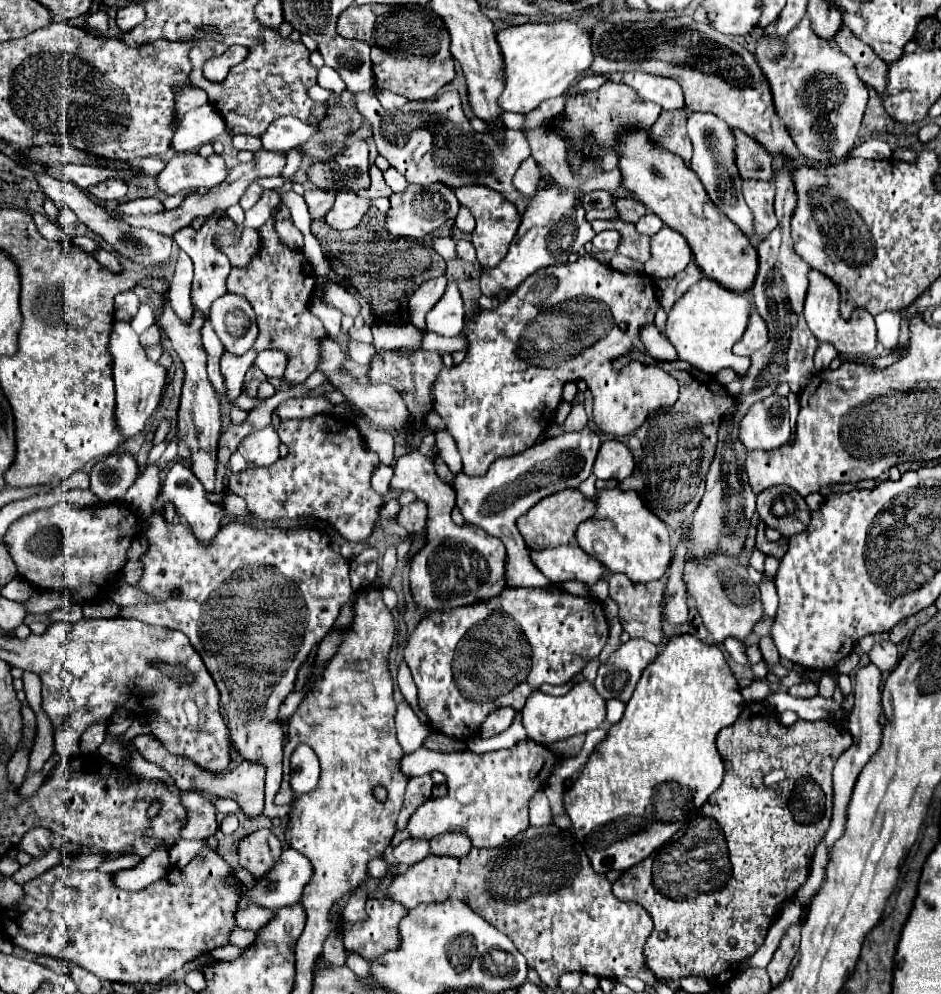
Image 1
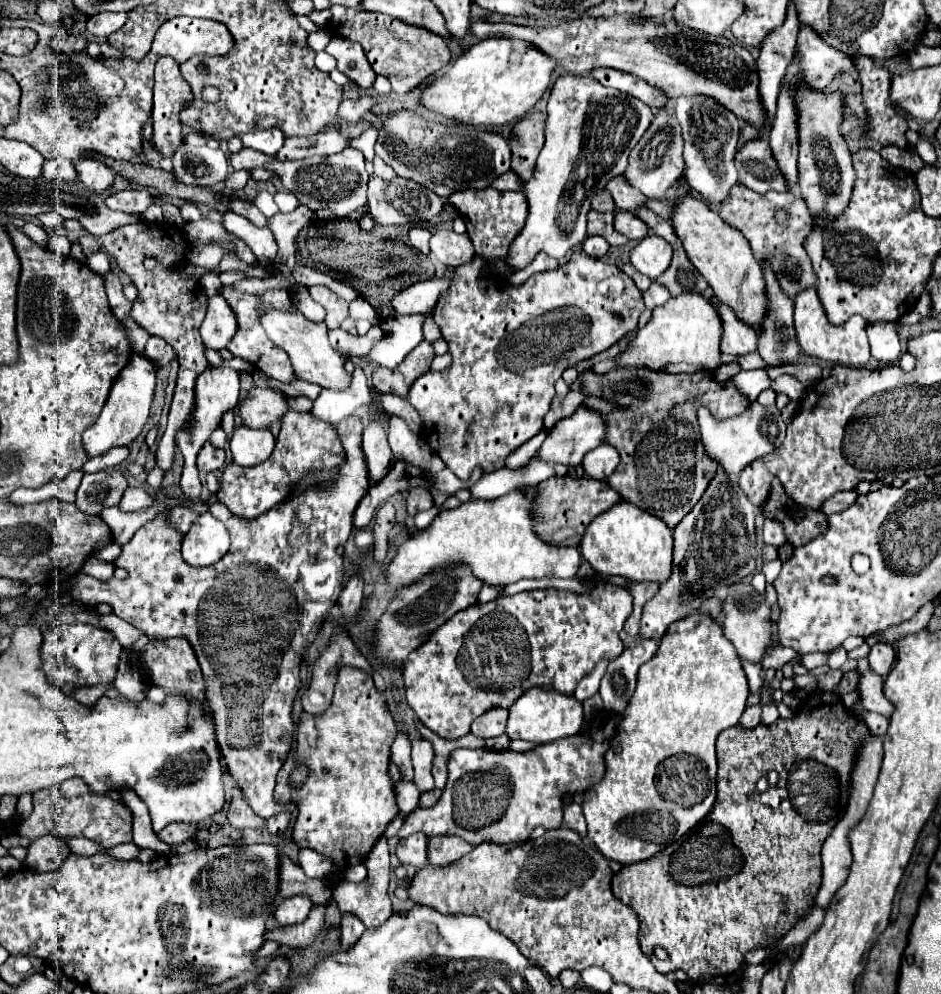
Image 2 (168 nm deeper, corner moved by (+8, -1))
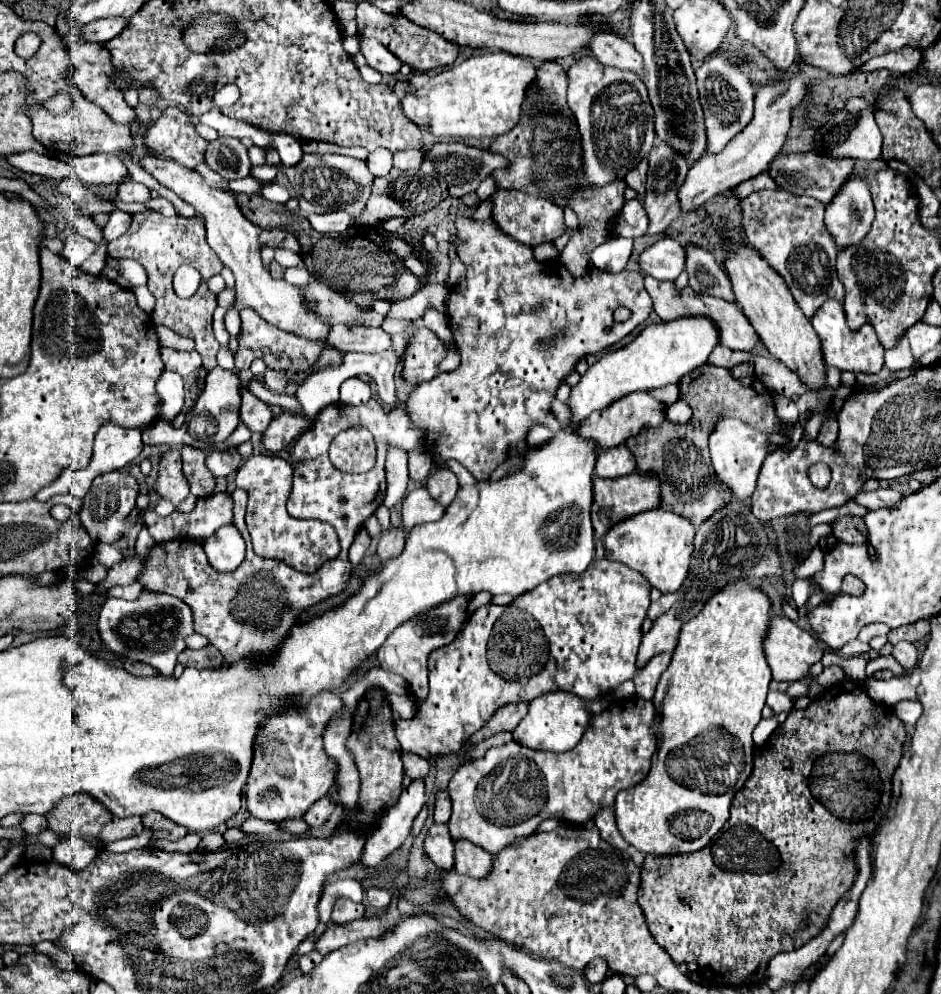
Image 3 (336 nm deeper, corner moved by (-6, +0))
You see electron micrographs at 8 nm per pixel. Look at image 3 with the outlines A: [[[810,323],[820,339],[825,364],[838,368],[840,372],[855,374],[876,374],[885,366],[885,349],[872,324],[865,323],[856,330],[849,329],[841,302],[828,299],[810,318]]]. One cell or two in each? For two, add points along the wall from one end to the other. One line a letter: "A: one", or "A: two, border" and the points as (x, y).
A: one

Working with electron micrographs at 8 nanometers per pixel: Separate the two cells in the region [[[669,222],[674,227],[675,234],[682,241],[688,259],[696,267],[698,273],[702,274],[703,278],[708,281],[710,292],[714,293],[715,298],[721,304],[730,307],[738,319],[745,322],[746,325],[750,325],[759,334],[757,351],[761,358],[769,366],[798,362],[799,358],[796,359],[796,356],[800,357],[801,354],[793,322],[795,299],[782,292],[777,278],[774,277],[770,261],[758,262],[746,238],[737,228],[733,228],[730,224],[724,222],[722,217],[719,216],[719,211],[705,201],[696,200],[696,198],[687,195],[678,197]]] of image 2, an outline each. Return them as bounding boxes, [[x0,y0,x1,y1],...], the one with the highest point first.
[[670,195,769,334],[757,261,801,366]]

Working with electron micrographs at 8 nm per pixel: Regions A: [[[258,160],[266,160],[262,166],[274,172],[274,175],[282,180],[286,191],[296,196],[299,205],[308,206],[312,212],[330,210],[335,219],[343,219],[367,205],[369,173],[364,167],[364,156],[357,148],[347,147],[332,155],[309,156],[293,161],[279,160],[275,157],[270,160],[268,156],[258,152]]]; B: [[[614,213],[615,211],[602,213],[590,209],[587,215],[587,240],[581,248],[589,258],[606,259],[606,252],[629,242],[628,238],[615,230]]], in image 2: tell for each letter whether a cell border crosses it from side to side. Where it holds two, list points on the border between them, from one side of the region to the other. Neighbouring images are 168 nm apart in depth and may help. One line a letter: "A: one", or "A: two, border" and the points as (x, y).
A: one
B: two, border (587, 237), (589, 235), (599, 235), (612, 248)

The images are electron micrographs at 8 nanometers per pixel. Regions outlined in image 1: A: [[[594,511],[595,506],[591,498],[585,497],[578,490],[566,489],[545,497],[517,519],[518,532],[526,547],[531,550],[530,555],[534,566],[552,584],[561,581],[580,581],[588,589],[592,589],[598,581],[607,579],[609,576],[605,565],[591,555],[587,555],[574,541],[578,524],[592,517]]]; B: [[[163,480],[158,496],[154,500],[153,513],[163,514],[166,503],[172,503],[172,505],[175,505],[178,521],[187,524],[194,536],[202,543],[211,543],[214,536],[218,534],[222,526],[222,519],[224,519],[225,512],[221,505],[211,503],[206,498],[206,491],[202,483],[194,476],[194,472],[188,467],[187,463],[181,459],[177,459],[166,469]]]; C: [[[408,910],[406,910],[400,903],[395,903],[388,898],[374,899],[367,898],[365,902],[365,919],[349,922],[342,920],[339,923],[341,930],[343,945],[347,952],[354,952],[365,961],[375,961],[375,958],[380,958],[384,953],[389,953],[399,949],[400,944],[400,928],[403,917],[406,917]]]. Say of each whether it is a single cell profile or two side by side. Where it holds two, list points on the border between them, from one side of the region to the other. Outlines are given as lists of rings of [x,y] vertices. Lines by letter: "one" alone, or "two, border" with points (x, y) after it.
A: two, border (573, 541), (550, 548), (531, 550)
B: one
C: one

